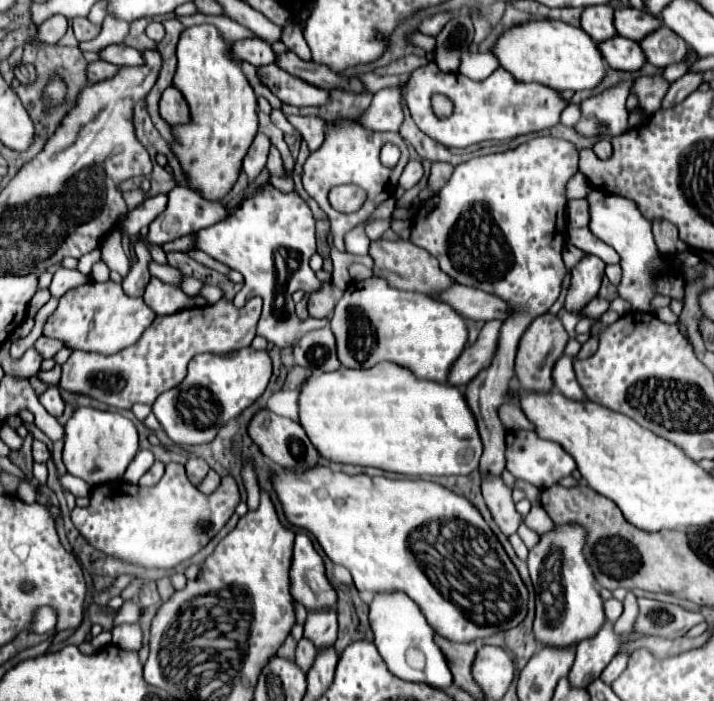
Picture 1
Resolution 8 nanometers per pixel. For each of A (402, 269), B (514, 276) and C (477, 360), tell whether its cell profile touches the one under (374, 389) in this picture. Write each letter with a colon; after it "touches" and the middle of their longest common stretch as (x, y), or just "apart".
A: apart
B: touches (476, 427)
C: touches (455, 386)

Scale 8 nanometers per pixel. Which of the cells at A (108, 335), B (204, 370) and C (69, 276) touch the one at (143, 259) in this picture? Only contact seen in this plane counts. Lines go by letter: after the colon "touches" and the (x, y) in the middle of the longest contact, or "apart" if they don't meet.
A: touches (129, 295)
B: apart
C: apart

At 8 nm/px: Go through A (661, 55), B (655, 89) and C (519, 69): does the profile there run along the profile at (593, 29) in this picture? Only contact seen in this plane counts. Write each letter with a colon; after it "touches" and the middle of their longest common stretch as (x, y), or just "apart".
A: apart
B: apart
C: touches (587, 34)

